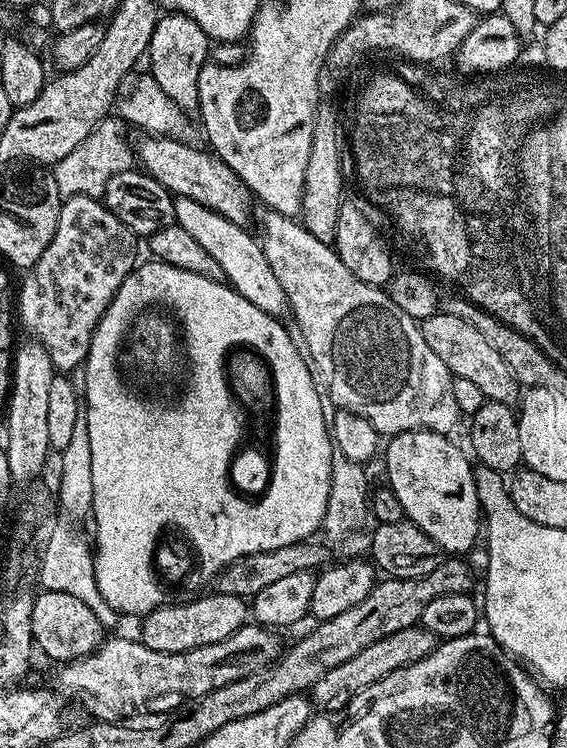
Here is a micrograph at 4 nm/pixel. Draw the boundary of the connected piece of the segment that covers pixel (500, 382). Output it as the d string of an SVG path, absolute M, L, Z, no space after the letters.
M437 310L432 316L419 321L419 325L422 338L426 338L426 346L430 346L430 350L434 350L442 362L446 362L453 377L476 383L485 400L511 405L519 401L522 388L512 377L510 366L502 362L502 354L498 354L498 350L494 350L494 346L490 346L490 342L486 342L486 338L482 338L482 334L478 334L470 322L466 322L466 318Z

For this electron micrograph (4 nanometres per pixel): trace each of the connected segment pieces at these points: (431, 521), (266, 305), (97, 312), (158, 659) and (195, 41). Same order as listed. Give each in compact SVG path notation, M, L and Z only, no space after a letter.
M419 428L418 430L410 430L409 432L399 432L396 436L391 437L391 439L387 441L388 449L383 449L382 456L384 454L384 468L388 471L388 480L386 480L387 487L392 488L394 494L398 496L398 502L402 504L405 517L411 520L413 524L417 524L445 553L464 554L460 552L470 551L476 544L476 535L478 535L479 532L481 535L482 509L480 499L478 498L478 490L476 489L476 473L474 471L473 461L470 459L469 453L465 451L465 449L464 453L454 441L448 439L452 438L449 438L442 432L429 432L427 428Z
M185 196L175 197L174 214L175 223L182 226L182 230L188 231L194 242L198 242L198 246L203 246L214 257L214 262L222 266L224 280L238 294L242 294L246 302L254 302L258 310L275 318L289 315L288 299L282 285L278 283L278 278L274 278L274 270L270 270L270 262L266 262L266 254L261 249L259 239L245 225L230 222L230 218L202 206L202 202L194 202L194 198Z
M76 196L65 199L60 205L58 226L50 246L42 250L42 258L27 269L24 281L18 292L18 320L24 323L29 337L35 338L47 350L52 359L53 369L60 374L72 374L79 369L88 357L90 342L102 314L110 306L118 286L137 267L136 233L127 228L105 204L94 197Z
M249 622L230 634L222 642L214 642L210 646L198 646L189 652L159 652L150 650L139 639L112 640L105 639L96 651L80 660L65 663L60 672L59 687L65 693L81 692L88 696L92 703L92 712L100 722L124 722L129 718L145 712L174 712L183 709L189 702L195 702L200 697L226 686L230 682L238 682L250 674L254 674L267 664L278 659L276 640L271 631L265 630L255 622Z
M168 12L161 15L154 26L154 34L150 38L150 46L146 53L147 63L154 82L162 86L162 91L189 114L195 113L200 106L198 90L200 89L200 70L210 60L210 41L208 35L194 22L194 18L184 16L181 12Z

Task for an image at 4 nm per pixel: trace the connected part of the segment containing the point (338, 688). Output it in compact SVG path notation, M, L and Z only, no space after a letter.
M419 626L398 630L398 634L388 634L386 638L380 638L373 645L366 646L366 650L362 650L354 658L342 662L342 666L328 670L318 682L314 682L310 690L311 703L320 710L344 712L348 703L358 694L362 694L362 690L374 686L374 682L394 674L399 668L405 668L414 662L422 662L422 658L426 658L435 650L437 643L437 637Z

